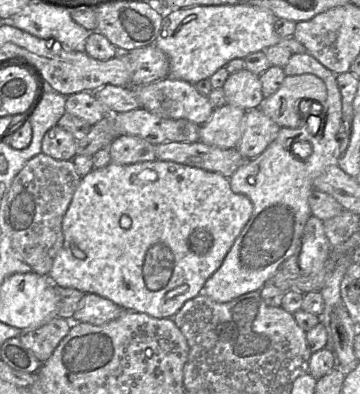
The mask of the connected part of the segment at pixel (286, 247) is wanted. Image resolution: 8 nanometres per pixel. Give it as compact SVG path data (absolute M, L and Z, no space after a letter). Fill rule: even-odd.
M309 53L292 54L283 69L286 76L313 74L324 81L327 88L326 115L322 109L317 109L320 119L320 133L317 135L307 132L306 127L280 128L276 139L263 153L247 161L229 177L232 191L246 195L253 204L253 212L221 266L204 284L202 294L218 303L260 291L280 265L294 254L306 222L312 215L309 196L314 190L313 182L328 166L337 164L341 156L338 133L342 122L342 97L337 75ZM296 142L300 142L300 153L297 155L292 152L292 145Z

